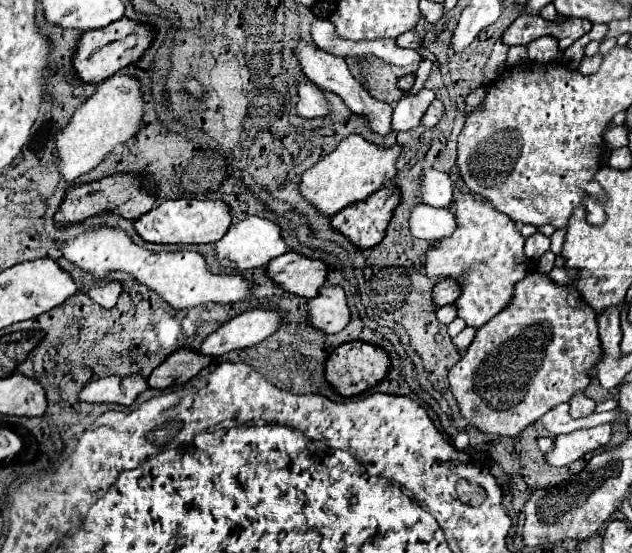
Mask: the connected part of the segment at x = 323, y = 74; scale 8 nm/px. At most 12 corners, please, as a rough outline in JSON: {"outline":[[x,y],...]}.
{"outline":[[298,41],[294,53],[318,87],[390,133],[392,107],[370,97],[342,57]]}

